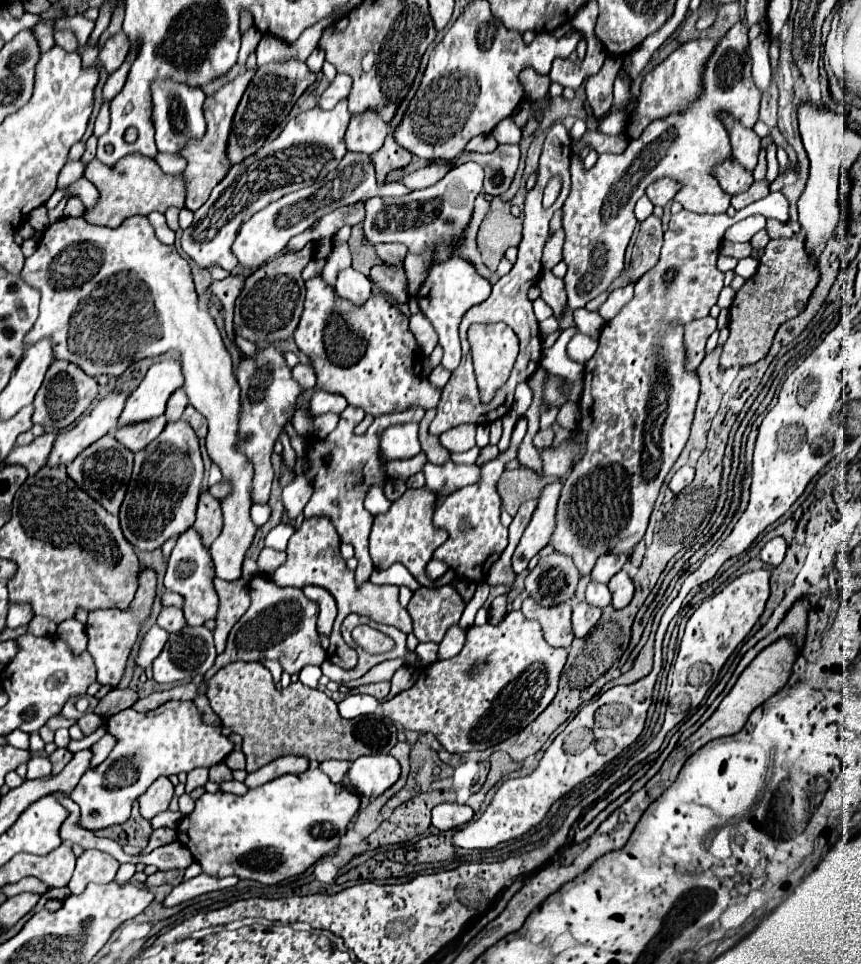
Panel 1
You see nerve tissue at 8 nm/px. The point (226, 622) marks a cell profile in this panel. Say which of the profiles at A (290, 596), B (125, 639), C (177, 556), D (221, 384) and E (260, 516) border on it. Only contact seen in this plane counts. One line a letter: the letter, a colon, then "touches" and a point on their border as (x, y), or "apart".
A: touches (237, 619)
B: apart
C: touches (217, 596)
D: touches (227, 580)
E: apart

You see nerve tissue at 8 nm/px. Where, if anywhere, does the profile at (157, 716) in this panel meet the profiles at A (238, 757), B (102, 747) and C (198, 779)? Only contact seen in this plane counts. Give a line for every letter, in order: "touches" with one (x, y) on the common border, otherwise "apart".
A: touches (228, 754)
B: touches (110, 752)
C: touches (197, 767)

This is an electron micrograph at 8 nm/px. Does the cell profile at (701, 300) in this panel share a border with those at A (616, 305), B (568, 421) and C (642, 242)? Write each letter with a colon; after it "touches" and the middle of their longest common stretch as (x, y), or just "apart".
A: touches (624, 304)
B: touches (578, 416)
C: touches (657, 259)

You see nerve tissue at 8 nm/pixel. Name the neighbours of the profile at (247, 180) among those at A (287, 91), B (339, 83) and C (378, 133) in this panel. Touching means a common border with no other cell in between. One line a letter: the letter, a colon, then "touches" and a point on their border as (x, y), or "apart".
A: touches (249, 155)
B: touches (333, 107)
C: touches (344, 133)

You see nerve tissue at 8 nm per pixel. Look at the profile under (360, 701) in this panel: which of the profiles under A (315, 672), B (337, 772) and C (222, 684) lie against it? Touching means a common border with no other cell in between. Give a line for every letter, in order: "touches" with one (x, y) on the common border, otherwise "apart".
A: apart
B: apart
C: touches (349, 718)

